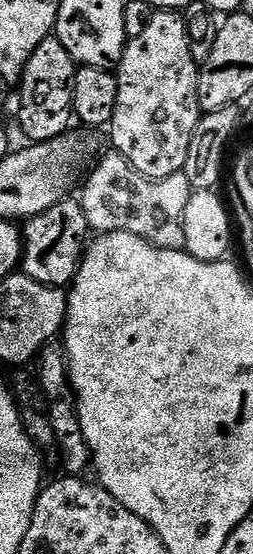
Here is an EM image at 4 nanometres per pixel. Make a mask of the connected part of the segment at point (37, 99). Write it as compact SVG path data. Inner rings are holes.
M57 37L40 41L36 53L32 53L28 65L23 69L20 80L22 108L18 111L18 123L31 144L47 142L71 130L76 119L74 78L77 72L73 57Z

